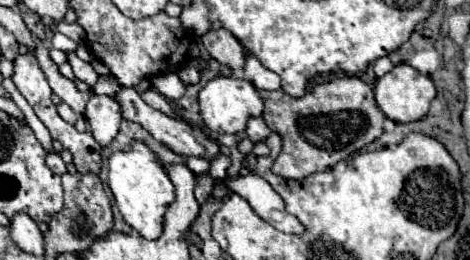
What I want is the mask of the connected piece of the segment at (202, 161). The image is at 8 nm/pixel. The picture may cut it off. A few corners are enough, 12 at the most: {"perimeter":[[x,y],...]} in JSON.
{"perimeter":[[188,157],[188,165],[194,173],[204,173],[210,167],[206,157]]}

